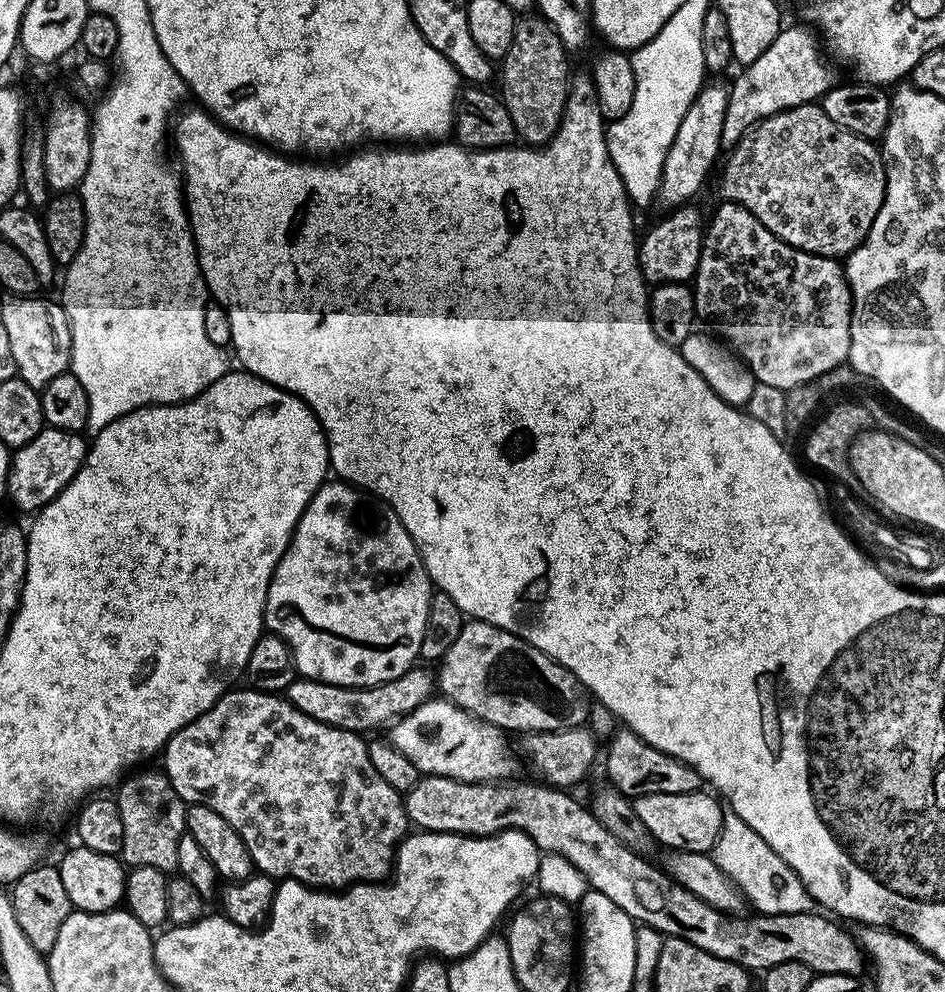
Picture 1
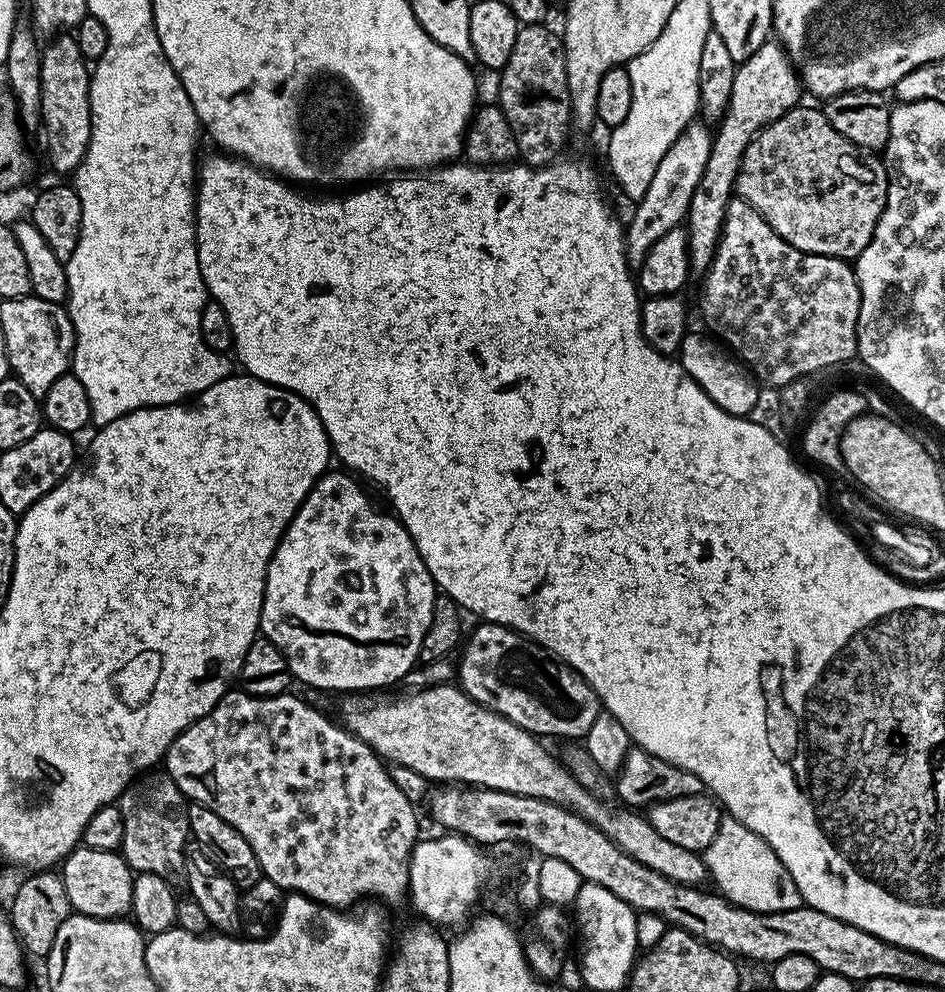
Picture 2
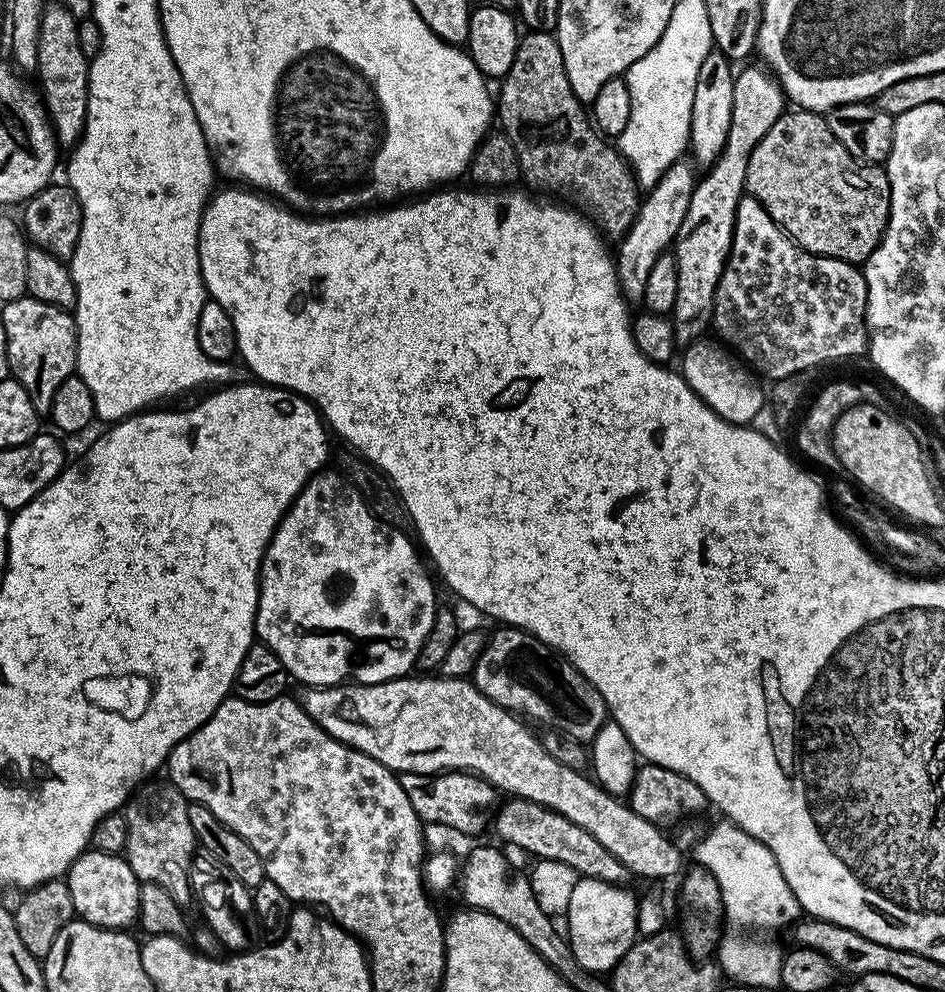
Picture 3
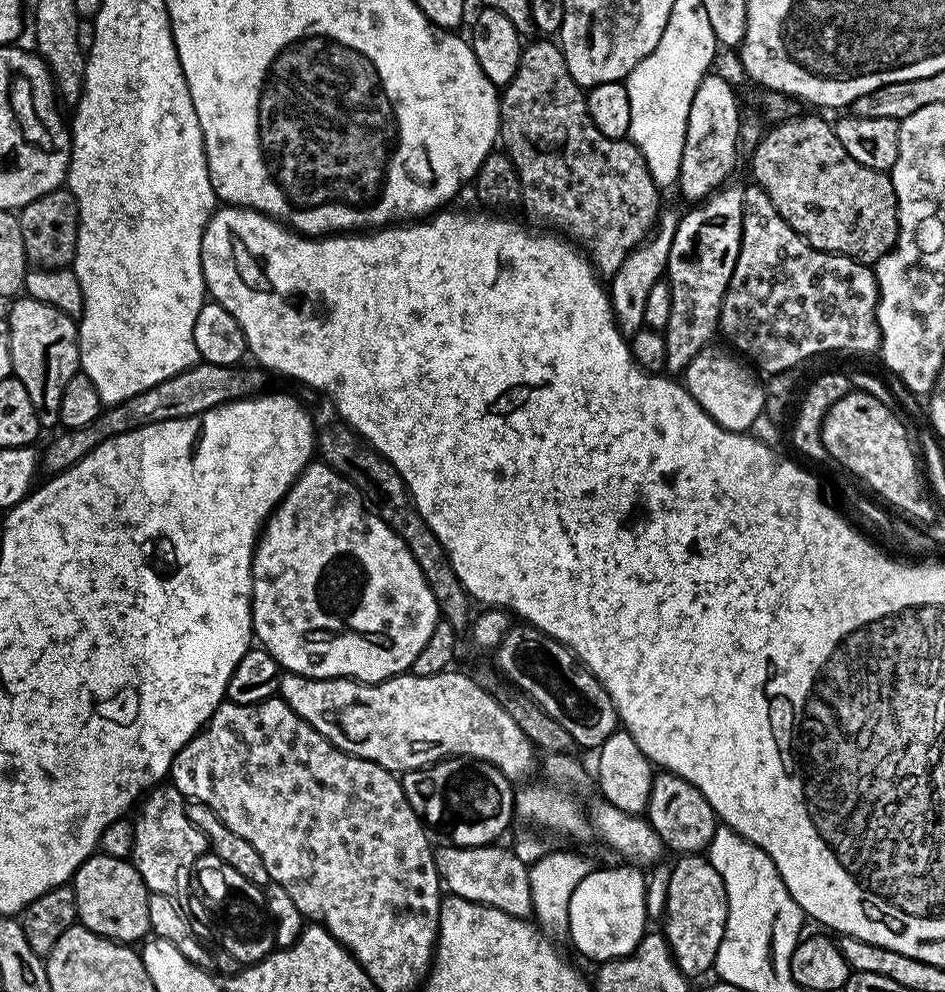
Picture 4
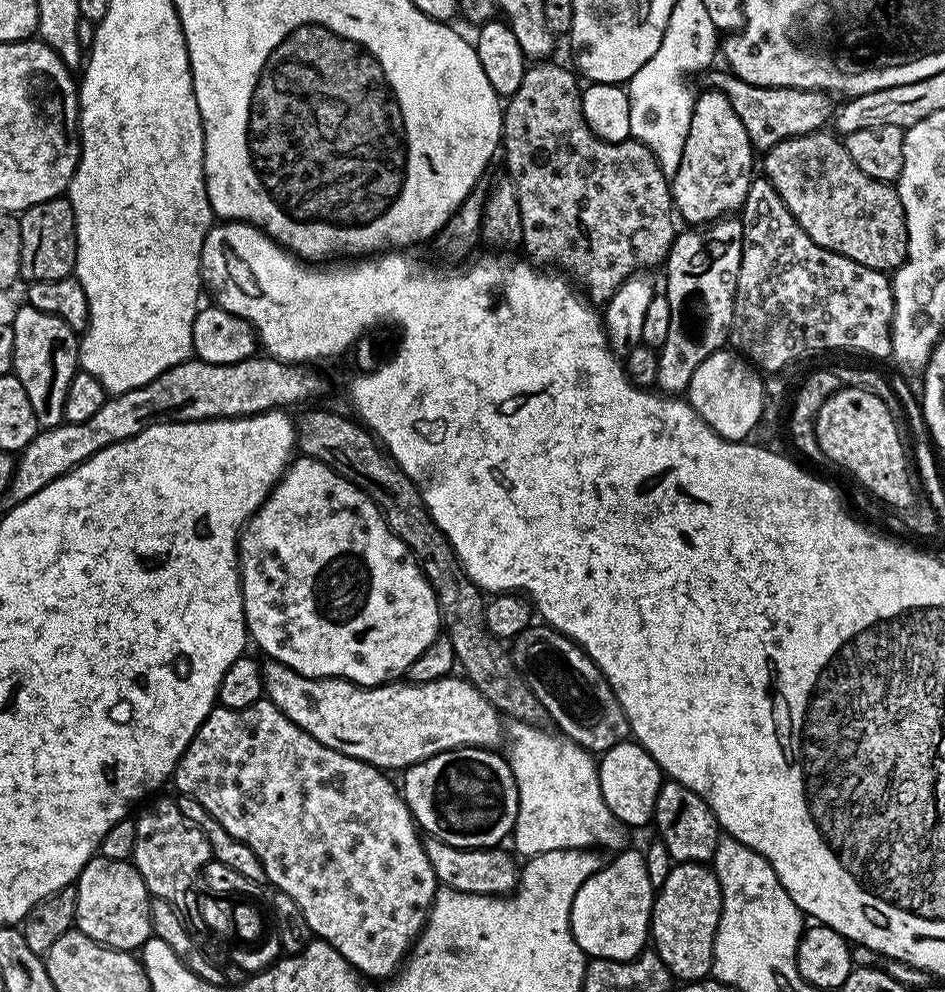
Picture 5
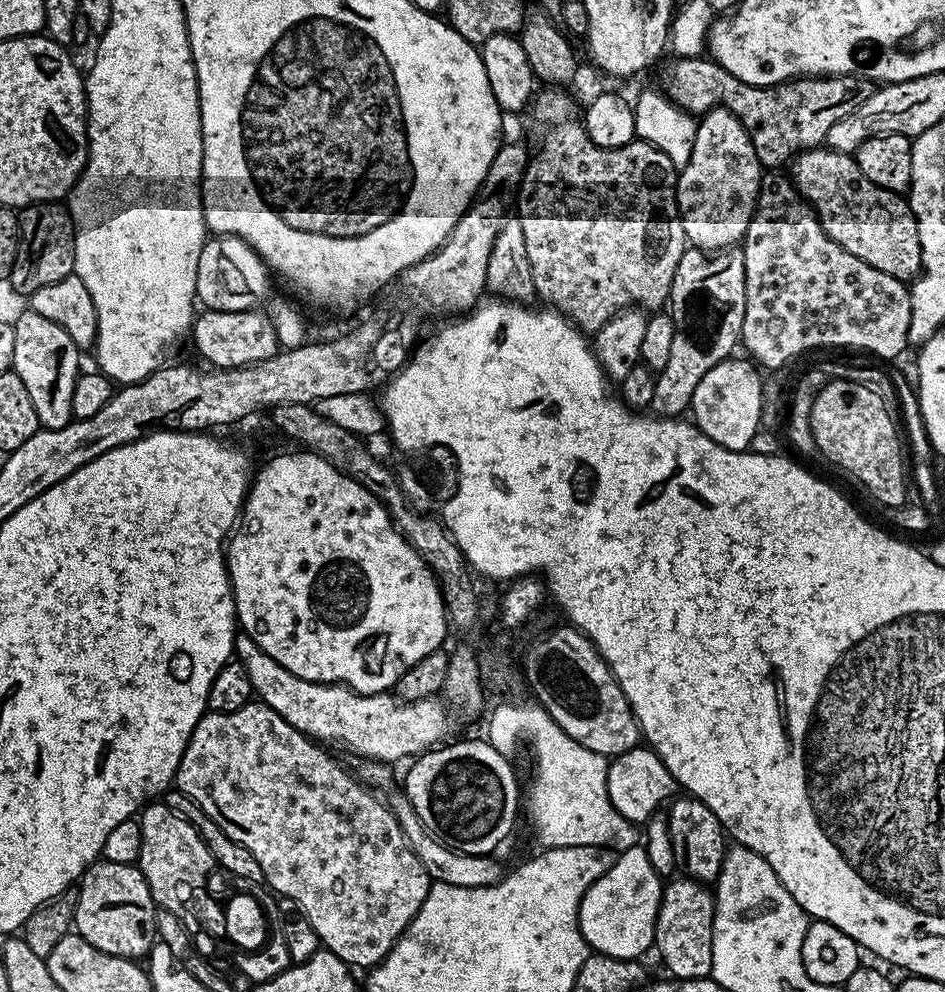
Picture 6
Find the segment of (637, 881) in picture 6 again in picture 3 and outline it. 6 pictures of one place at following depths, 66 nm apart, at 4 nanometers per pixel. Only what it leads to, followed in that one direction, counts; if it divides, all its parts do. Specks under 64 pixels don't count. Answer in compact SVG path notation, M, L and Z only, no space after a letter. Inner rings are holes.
M577 879L574 894L568 899L567 939L572 946L572 957L577 965L588 972L611 973L617 962L638 939L636 930L637 893L627 892L627 887L601 880Z

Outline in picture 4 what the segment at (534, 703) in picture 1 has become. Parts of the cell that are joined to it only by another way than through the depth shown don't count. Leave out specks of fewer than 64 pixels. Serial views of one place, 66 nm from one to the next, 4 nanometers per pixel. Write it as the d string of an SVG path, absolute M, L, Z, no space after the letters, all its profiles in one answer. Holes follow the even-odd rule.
M517 623L509 628L494 653L498 667L504 671L505 681L511 682L532 699L554 722L559 722L576 740L581 749L600 749L604 742L618 730L616 707L606 694L602 682L585 668L576 655L564 644L550 638L531 624Z

